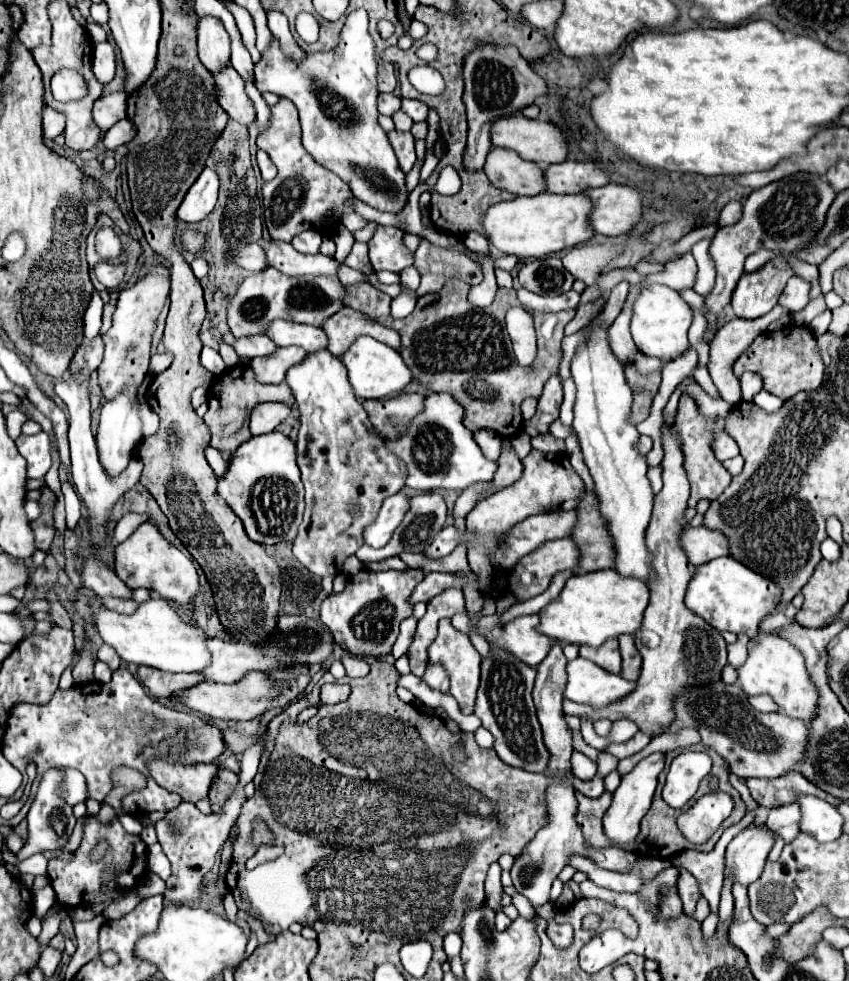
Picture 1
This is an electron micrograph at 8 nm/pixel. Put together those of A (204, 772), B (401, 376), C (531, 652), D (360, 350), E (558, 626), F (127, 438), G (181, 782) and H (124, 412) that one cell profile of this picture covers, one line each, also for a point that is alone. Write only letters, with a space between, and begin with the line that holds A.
A G
B D
C
E
F H

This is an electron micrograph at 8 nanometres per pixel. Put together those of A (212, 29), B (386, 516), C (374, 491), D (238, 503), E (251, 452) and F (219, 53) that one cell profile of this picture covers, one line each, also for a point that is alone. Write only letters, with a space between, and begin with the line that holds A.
A F
B
C
D E

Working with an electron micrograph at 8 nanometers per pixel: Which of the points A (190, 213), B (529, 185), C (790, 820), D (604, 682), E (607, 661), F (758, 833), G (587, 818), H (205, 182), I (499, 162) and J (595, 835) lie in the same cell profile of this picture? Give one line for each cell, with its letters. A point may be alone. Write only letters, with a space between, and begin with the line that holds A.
A H
B I
C
D
E
F
G J

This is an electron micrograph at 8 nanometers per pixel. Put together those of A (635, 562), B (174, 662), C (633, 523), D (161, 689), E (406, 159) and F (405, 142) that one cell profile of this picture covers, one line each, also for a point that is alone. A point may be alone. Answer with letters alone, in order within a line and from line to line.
A C
B
D
E F

